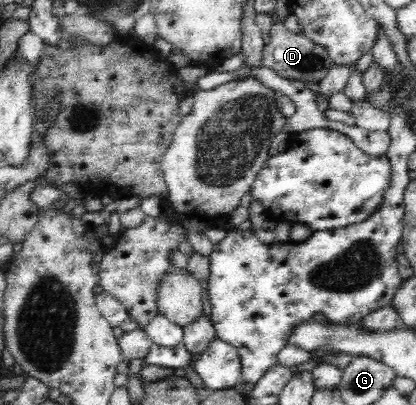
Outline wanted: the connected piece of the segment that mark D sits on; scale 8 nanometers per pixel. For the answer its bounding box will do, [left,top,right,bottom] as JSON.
[263,22,333,85]

